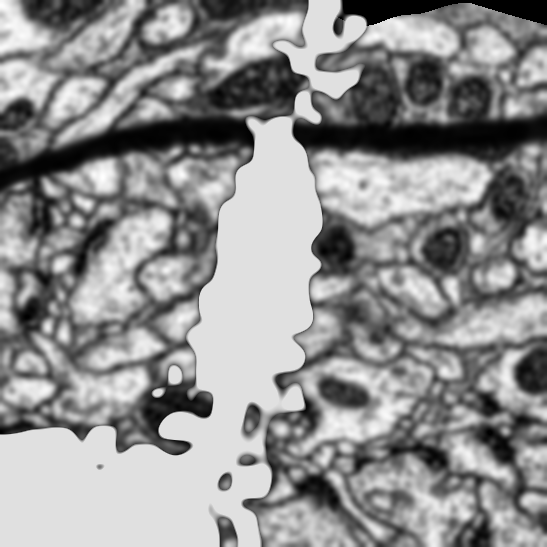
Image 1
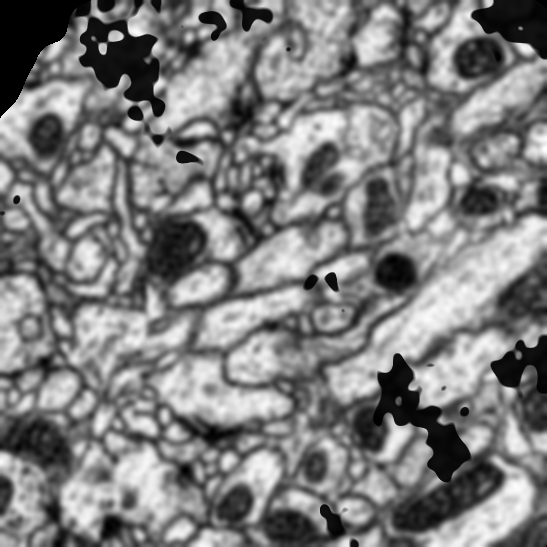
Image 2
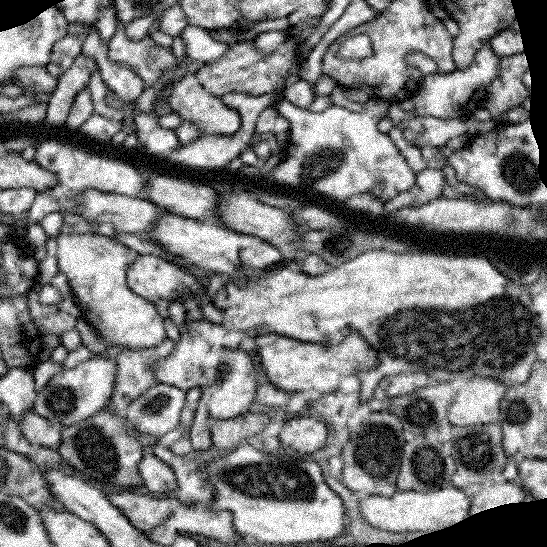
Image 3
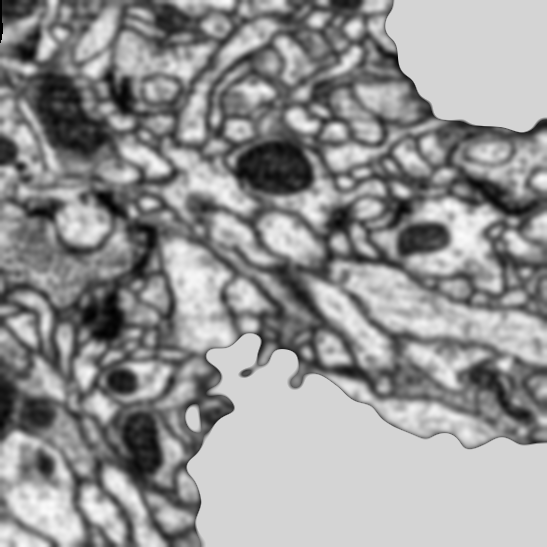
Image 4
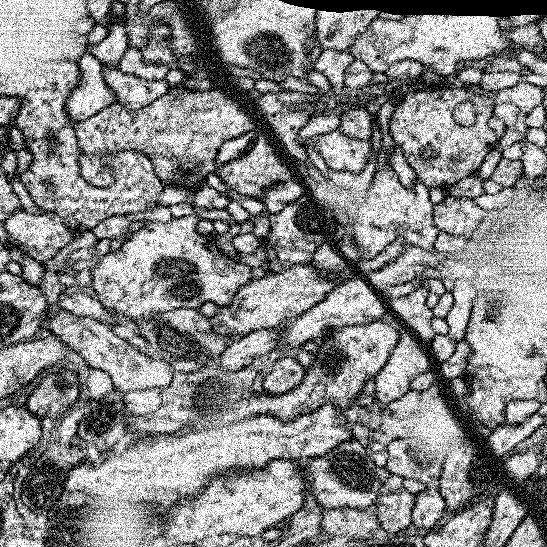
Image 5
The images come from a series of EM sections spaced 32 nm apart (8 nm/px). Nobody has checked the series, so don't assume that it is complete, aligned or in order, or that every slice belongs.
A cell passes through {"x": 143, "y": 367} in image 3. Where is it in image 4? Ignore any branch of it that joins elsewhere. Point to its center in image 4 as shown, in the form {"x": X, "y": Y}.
{"x": 185, "y": 390}

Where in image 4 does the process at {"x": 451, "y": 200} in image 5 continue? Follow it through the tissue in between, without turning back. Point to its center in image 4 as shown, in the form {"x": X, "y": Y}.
{"x": 155, "y": 168}

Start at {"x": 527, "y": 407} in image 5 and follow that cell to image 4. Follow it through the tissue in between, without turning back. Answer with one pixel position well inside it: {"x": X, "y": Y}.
{"x": 85, "y": 367}

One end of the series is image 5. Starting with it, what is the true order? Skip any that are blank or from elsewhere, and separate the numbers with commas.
5, 2, 1, 3, 4

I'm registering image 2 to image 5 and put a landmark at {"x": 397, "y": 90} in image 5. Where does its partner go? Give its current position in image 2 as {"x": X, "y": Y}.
{"x": 3, "y": 262}

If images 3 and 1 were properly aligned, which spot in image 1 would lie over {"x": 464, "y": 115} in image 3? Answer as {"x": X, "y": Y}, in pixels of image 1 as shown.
{"x": 486, "y": 431}

